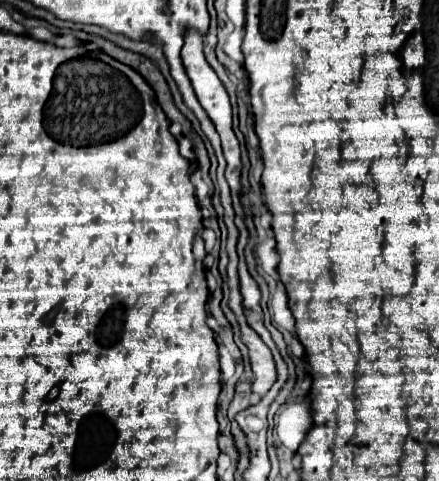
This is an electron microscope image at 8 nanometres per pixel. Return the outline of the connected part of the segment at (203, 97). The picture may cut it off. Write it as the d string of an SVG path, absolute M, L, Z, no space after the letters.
M188 28L186 34L184 34L184 46L182 46L182 64L184 64L184 70L194 86L194 92L198 96L198 102L202 104L204 112L208 114L208 118L214 122L218 134L220 134L220 140L222 140L222 150L224 150L224 158L228 162L226 166L226 180L232 188L234 194L240 194L240 170L242 170L242 160L240 160L240 144L232 132L232 108L230 108L230 98L228 98L228 92L226 88L222 86L220 78L216 76L216 72L210 68L210 64L206 62L204 58L204 52L202 52L202 36L198 34L198 30L192 30Z

